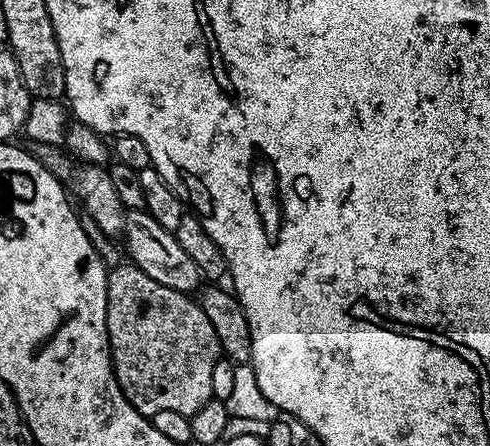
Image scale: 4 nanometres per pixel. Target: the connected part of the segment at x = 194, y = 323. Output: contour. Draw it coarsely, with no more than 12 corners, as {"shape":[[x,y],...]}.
{"shape":[[132,262],[103,331],[127,401],[194,415],[223,355],[196,298]]}

